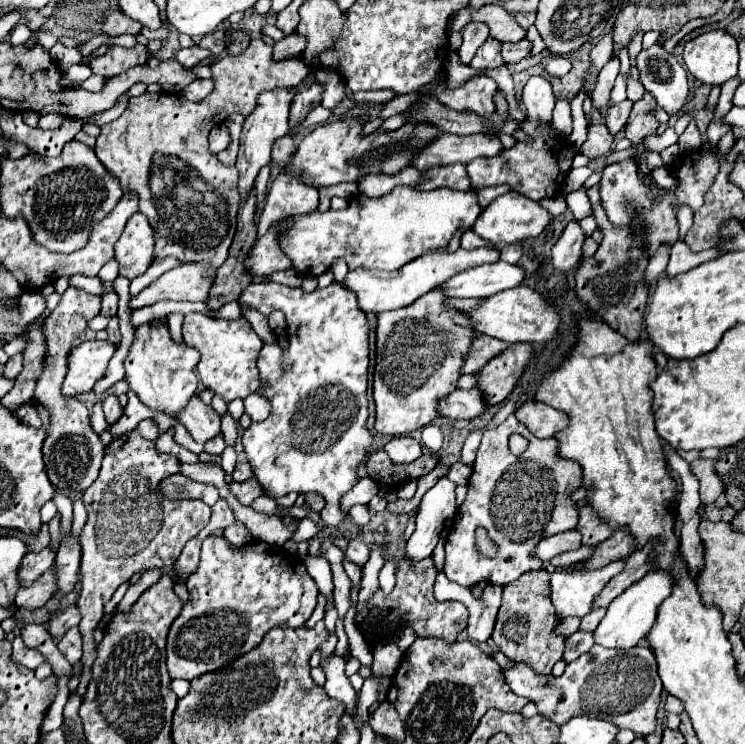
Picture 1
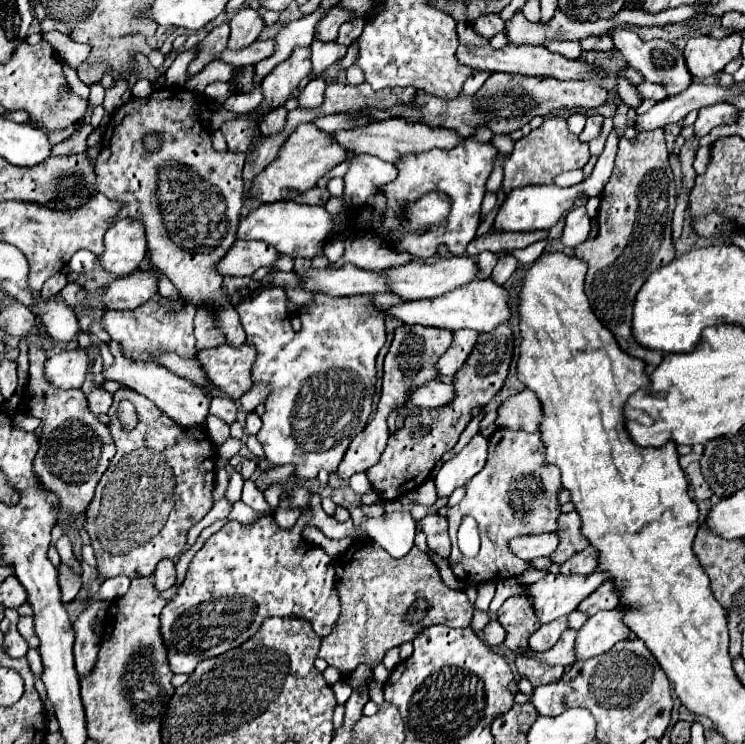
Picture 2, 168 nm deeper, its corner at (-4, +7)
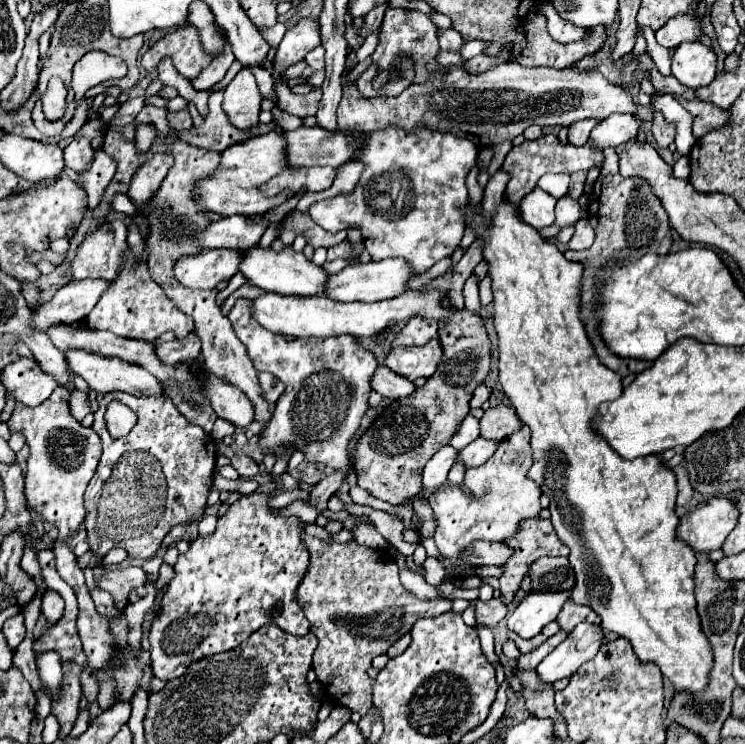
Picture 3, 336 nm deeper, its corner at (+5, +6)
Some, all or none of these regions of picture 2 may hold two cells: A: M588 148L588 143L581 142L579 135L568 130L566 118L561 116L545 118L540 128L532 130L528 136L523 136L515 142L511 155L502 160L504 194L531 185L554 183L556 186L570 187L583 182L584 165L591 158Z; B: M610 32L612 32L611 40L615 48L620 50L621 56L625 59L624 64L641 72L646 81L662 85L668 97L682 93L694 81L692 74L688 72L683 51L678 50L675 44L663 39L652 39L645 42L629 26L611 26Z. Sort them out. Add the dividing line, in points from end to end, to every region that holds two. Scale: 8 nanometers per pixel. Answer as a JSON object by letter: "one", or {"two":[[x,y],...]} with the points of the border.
{"A":{"two":[[582,169],[573,168],[563,171],[553,179],[553,182]]},"B":"one"}

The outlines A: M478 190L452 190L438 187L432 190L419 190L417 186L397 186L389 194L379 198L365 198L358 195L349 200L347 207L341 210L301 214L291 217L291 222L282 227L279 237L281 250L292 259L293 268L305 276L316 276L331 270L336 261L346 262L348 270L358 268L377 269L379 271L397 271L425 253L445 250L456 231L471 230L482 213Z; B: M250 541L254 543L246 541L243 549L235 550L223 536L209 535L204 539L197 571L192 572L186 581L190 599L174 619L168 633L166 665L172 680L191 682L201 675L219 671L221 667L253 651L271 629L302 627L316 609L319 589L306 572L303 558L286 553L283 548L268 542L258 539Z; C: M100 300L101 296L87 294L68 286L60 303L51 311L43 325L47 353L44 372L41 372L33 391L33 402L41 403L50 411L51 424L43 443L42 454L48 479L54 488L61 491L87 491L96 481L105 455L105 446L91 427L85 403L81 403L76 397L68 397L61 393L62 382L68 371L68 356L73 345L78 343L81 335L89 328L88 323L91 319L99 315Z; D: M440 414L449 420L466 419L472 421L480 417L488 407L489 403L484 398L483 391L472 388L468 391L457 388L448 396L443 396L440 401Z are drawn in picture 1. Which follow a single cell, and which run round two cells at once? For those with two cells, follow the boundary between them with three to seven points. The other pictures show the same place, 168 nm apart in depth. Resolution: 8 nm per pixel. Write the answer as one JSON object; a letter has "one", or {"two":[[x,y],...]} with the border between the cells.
{"A":"one","B":"one","C":"one","D":"one"}

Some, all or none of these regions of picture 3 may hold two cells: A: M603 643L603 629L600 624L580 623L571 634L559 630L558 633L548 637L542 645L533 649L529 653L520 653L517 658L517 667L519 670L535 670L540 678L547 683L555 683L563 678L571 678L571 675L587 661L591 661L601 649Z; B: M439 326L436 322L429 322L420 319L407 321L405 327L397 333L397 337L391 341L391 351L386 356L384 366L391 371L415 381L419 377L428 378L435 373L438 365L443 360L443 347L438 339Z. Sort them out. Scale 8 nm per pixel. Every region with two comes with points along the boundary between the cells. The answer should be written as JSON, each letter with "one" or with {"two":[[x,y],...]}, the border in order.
{"A":{"two":[[568,634],[551,652],[533,669]]},"B":{"two":[[437,338],[432,338],[422,345],[404,345],[391,350]]}}

